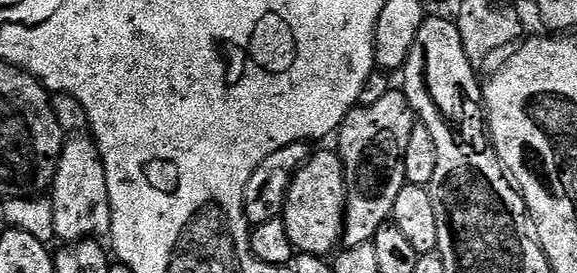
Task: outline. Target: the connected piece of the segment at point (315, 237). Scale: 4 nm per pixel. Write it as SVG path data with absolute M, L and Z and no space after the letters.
M320 150L316 154L315 151L307 164L296 171L289 182L291 184L286 194L286 202L284 206L282 204L282 221L293 249L302 254L331 255L338 246L342 207L346 201L344 166L340 163L339 153L332 151L331 154L328 150Z

